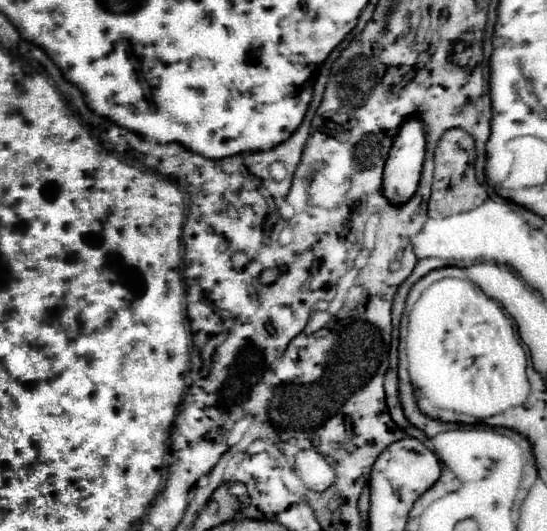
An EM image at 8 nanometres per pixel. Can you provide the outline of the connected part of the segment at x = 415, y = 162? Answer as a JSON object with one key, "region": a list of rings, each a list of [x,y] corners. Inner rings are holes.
{"region":[[[407,119],[389,151],[383,177],[383,195],[393,205],[403,205],[415,195],[425,159],[425,129],[421,119]]]}

